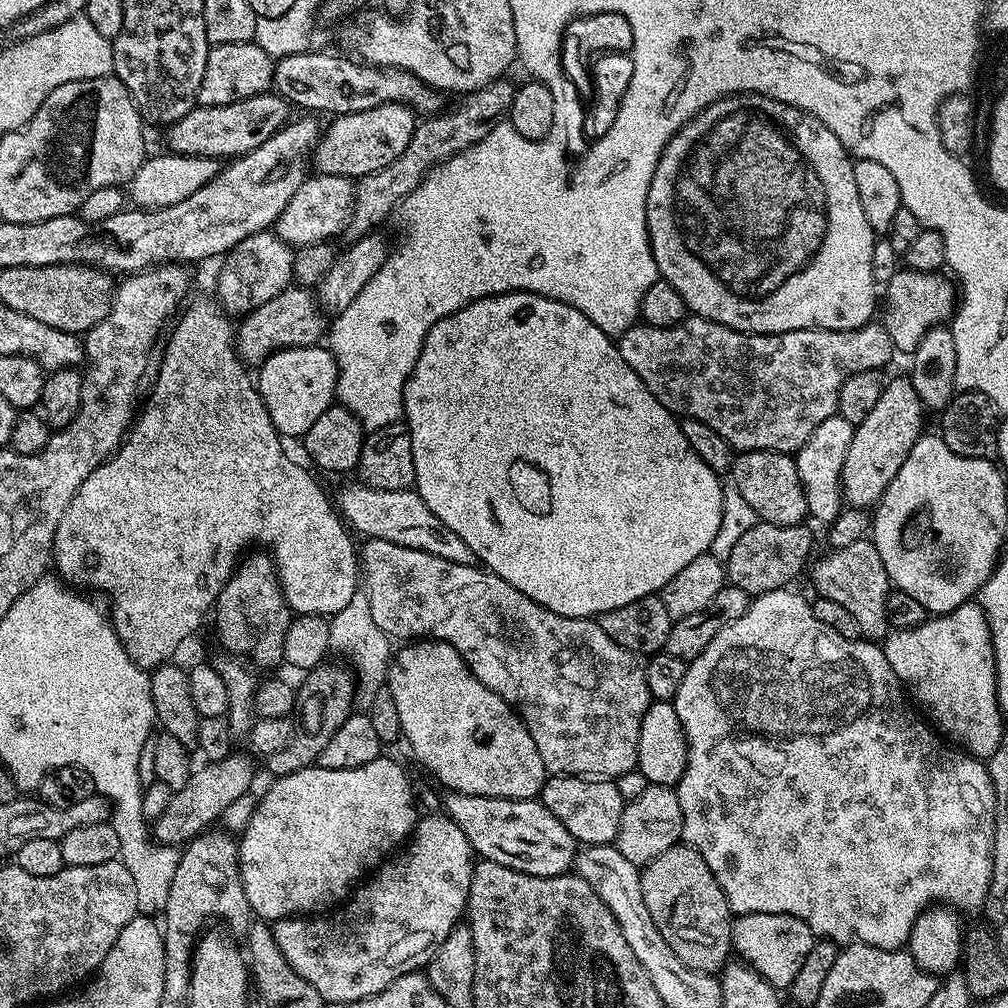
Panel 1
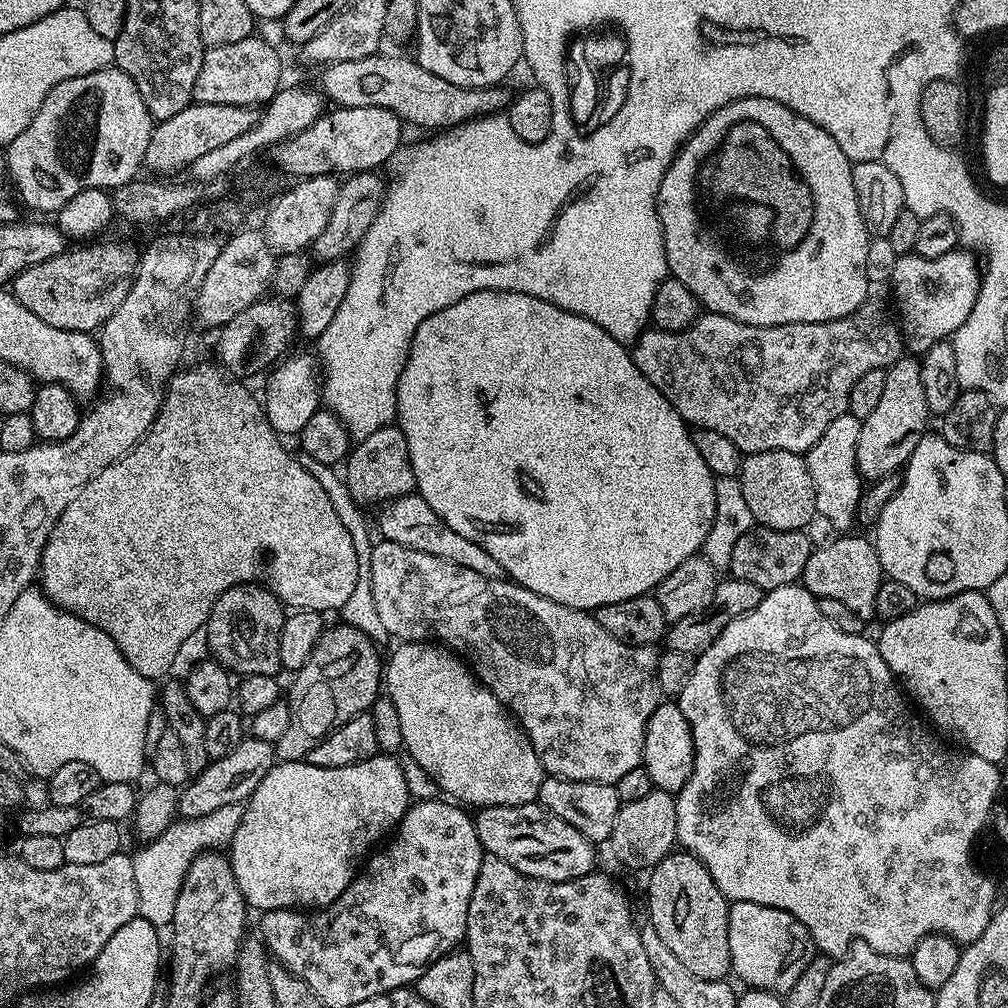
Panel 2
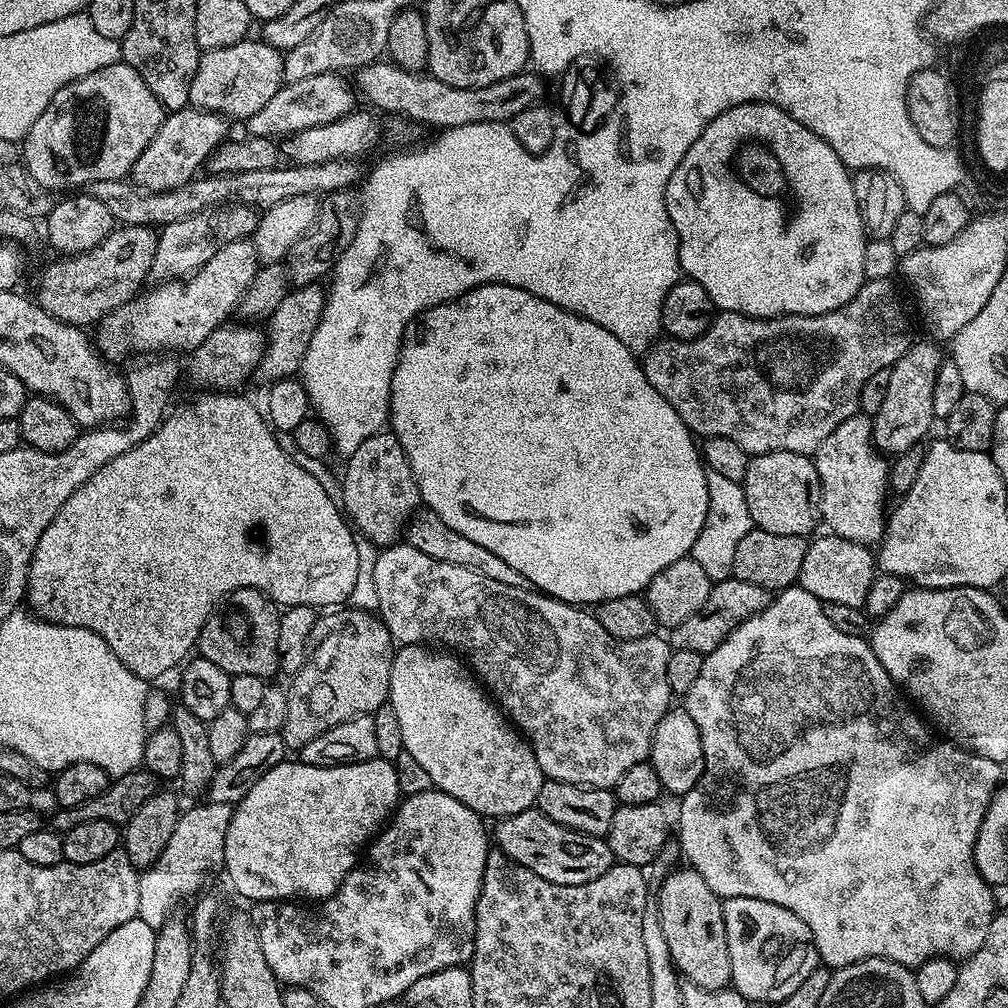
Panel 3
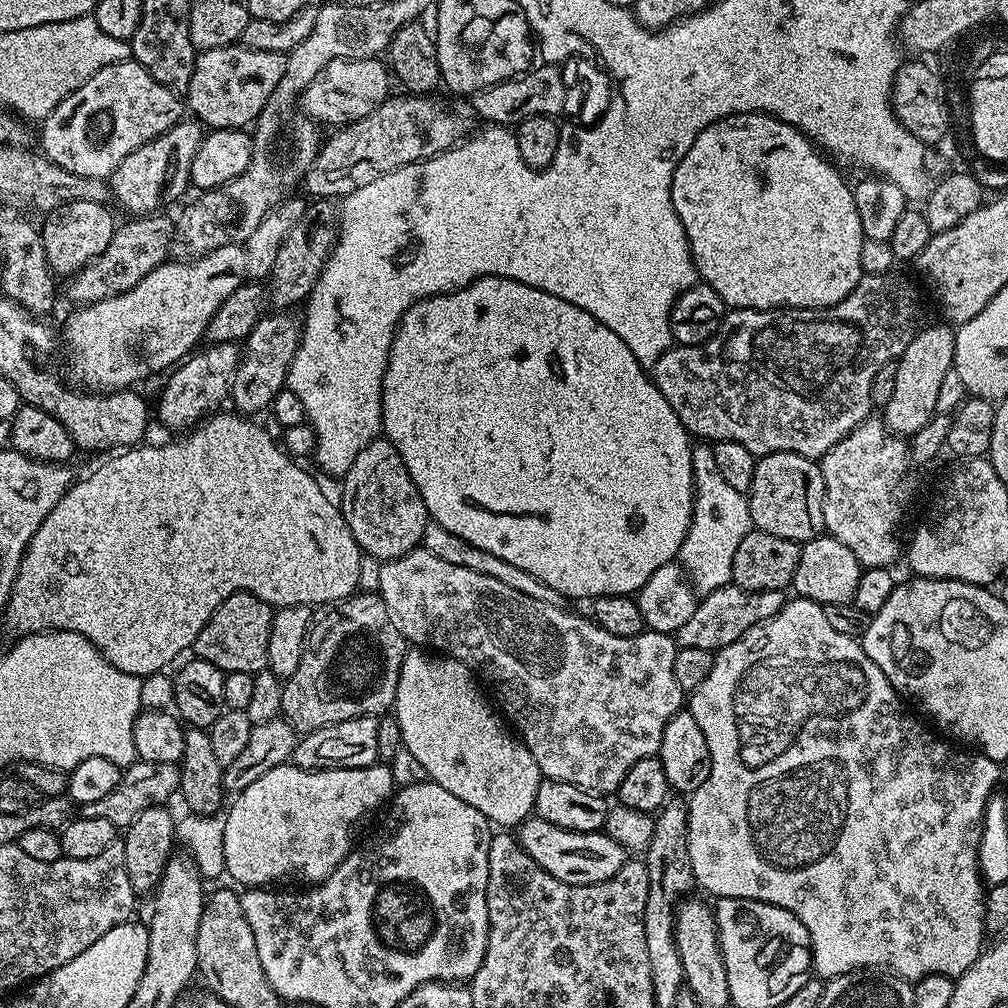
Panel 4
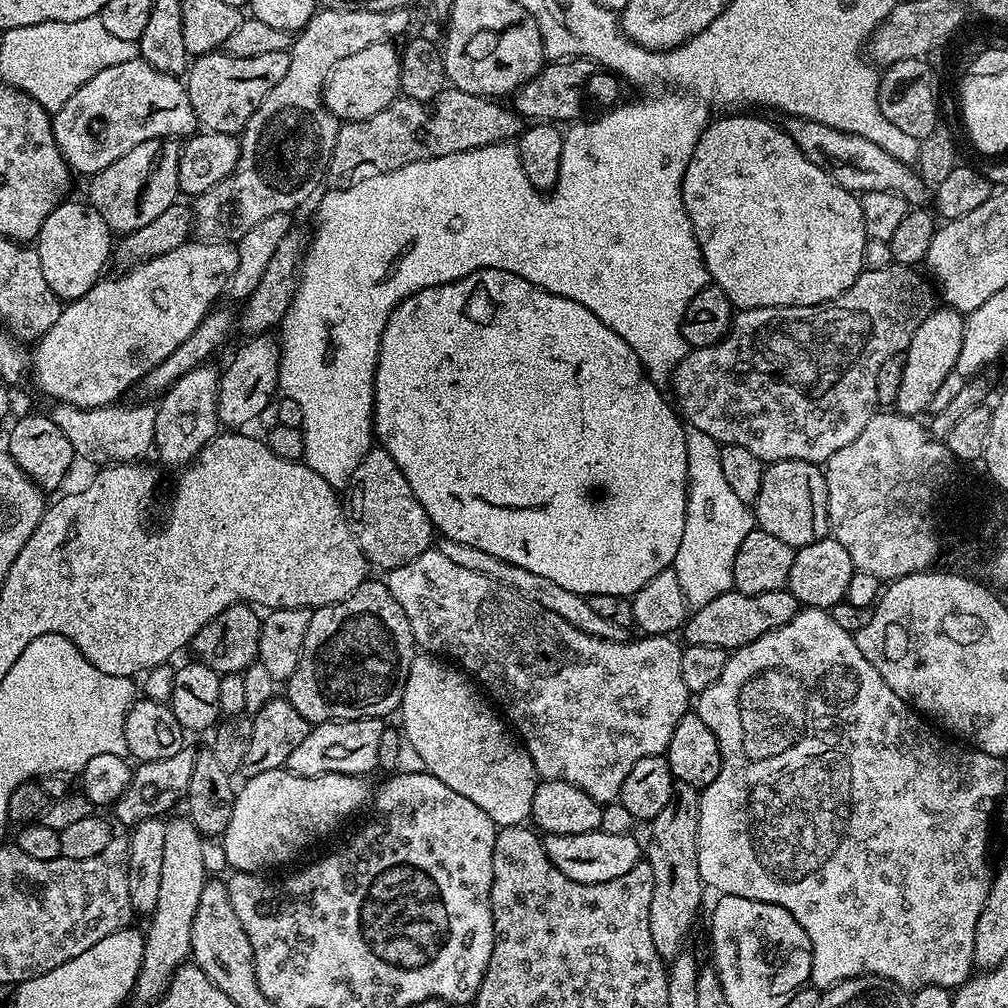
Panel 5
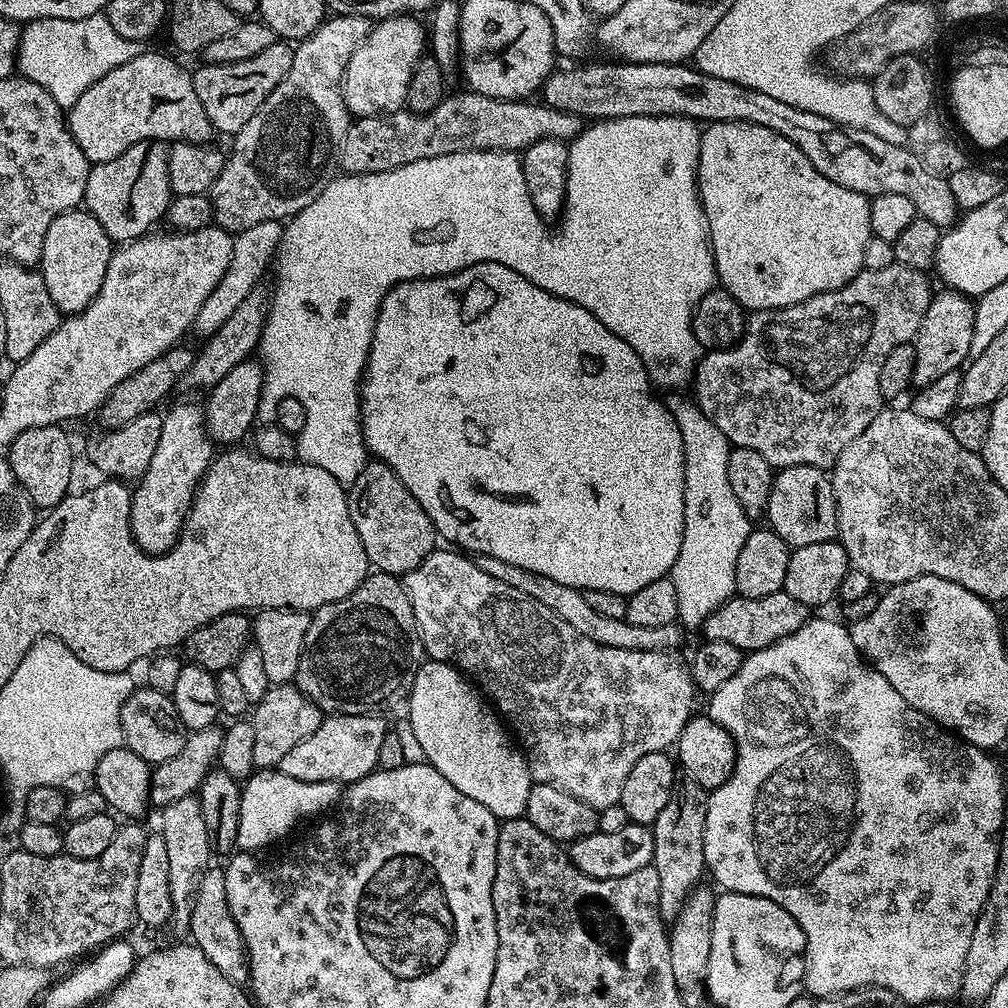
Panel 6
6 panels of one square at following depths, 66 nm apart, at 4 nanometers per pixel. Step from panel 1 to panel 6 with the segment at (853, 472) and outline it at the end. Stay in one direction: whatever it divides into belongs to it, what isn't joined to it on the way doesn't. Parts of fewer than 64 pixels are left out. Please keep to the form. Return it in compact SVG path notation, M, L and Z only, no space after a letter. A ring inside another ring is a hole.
M937 291L933 295L930 310L926 310L926 318L922 318L922 326L918 326L916 331L914 341L916 357L914 358L912 383L917 389L930 386L932 382L938 382L938 378L942 378L942 374L957 371L972 356L974 318L976 317L975 303L961 292L943 291Z

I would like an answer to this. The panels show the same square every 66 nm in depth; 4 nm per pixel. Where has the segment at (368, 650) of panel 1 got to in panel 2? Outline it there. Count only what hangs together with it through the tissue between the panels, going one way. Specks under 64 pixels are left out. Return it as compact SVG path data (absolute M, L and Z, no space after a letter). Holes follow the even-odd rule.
M300 452L298 459L300 465L306 470L306 474L310 474L322 485L322 490L326 490L326 498L330 498L330 503L334 505L334 511L338 514L338 519L342 521L342 526L346 529L346 534L350 534L350 543L354 545L354 554L358 557L358 582L354 582L354 590L350 593L350 598L346 598L346 602L338 610L338 616L345 624L349 624L352 628L362 630L362 634L366 634L373 642L387 641L389 639L386 626L382 626L382 617L378 614L378 606L374 606L374 586L370 582L370 554L372 553L372 545L374 537L368 529L368 524L364 521L361 505L350 494L345 477L340 476L335 467L322 462L314 462L314 458L310 458L310 454Z

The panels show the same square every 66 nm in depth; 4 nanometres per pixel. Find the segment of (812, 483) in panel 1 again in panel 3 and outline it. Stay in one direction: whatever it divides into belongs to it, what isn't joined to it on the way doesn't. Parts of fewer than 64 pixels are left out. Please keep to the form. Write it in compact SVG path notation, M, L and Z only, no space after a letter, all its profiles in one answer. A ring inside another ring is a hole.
M857 414L846 418L817 446L814 459L818 478L820 479L820 514L823 523L828 523L827 531L834 536L841 536L850 542L858 542L867 546L879 545L884 537L886 507L884 499L889 499L888 471L890 464L872 443L872 417Z

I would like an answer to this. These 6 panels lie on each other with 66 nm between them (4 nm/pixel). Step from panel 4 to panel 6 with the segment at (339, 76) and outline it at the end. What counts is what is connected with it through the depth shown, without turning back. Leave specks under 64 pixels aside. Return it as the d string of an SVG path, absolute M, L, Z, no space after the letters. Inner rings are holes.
M408 14L383 17L354 50L344 71L344 104L353 117L399 112L407 105L410 78L426 52L426 28Z

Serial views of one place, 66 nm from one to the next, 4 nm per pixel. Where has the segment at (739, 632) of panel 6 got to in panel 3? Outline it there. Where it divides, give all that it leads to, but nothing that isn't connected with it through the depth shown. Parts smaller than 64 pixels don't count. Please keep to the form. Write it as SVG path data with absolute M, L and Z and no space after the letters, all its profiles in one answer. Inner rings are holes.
M735 578L717 580L710 590L710 598L706 598L706 606L671 629L670 643L675 650L694 650L701 654L712 652L742 622L754 618L754 614L762 614L762 610L770 606L772 598L773 593L762 586L754 586L754 582L742 582Z

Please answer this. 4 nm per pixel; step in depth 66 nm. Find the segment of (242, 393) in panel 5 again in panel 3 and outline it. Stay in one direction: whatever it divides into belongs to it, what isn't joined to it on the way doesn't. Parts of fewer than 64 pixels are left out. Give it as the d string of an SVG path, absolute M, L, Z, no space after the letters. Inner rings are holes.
M319 283L293 287L286 298L282 298L282 306L267 317L266 347L258 369L258 376L267 382L287 380L299 373L302 358L306 358L306 350L310 346L310 338L314 338L314 330L318 330L318 322L322 318L326 292L320 287Z

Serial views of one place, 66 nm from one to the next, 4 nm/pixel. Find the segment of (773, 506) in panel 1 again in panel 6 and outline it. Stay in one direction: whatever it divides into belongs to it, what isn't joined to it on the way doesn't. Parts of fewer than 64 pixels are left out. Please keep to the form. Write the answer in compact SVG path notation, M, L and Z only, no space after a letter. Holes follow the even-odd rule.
M814 466L779 469L772 477L766 524L774 534L778 534L778 538L782 538L782 542L788 544L789 549L837 539L836 499L829 473Z

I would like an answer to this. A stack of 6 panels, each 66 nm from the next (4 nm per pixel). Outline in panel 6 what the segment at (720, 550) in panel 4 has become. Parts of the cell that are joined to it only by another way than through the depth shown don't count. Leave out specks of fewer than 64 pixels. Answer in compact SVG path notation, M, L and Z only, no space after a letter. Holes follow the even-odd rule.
M680 394L669 395L666 403L678 422L684 447L684 529L682 550L674 562L670 579L678 593L678 620L685 629L703 629L706 618L732 599L736 583L734 566L742 542L752 533L754 524L738 506L734 490L730 490L730 477L726 475L726 462L730 462L732 448L726 434L718 430L710 418L696 405L695 399L683 400Z

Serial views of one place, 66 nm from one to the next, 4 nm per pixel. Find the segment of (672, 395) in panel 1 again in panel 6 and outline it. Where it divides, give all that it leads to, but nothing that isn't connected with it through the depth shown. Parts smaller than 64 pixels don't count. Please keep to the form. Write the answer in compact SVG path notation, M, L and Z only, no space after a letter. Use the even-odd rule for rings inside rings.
M897 263L882 266L882 270L864 268L849 284L833 292L823 292L789 308L771 308L761 312L752 312L747 317L744 336L740 341L733 344L731 348L708 350L701 355L694 377L696 405L704 411L706 418L710 418L710 422L718 426L718 430L722 430L722 434L726 434L729 445L758 450L758 454L762 454L762 458L766 458L766 462L770 462L773 469L779 470L790 466L831 469L842 454L842 450L846 450L846 446L850 446L850 442L854 442L854 438L858 438L858 434L862 434L862 430L866 430L866 426L870 426L870 422L874 422L874 418L882 411L885 399L878 382L878 374L882 374L882 362L886 362L894 346L902 346L915 341L918 326L922 326L922 318L926 318L926 310L930 310L930 302L934 295L934 287L932 288L928 278L925 273Z

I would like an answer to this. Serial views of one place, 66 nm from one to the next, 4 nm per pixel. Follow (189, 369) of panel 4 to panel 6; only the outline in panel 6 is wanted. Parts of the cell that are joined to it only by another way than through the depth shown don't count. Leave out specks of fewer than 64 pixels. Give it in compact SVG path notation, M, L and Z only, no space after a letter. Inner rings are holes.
M184 400L163 413L162 434L158 436L158 450L150 458L150 466L135 485L130 506L130 526L136 545L152 556L163 556L176 544L184 520L192 508L192 499L200 481L214 459L214 441L204 424L205 409L192 400Z

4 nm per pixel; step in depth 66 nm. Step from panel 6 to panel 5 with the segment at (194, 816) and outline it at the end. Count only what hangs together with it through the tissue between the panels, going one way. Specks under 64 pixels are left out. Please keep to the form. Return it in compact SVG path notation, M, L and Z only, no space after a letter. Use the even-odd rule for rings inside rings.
M183 815L175 816L166 823L166 846L162 850L162 883L158 886L158 906L150 914L152 925L146 928L144 957L134 989L134 1000L148 1006L155 1005L164 995L172 976L191 957L194 914L198 914L198 902L202 898L206 879L202 858L205 837L200 835L192 820Z

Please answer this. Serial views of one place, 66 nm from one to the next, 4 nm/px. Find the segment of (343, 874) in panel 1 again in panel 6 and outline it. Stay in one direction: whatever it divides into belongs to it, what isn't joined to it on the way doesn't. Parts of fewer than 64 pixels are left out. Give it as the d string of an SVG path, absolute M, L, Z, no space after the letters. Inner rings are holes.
M278 770L253 771L240 790L242 810L238 814L236 848L255 853L256 848L264 848L290 835L292 828L298 827L303 820L311 821L327 813L341 795L341 785L334 782L298 782L298 778L290 778L290 774Z

